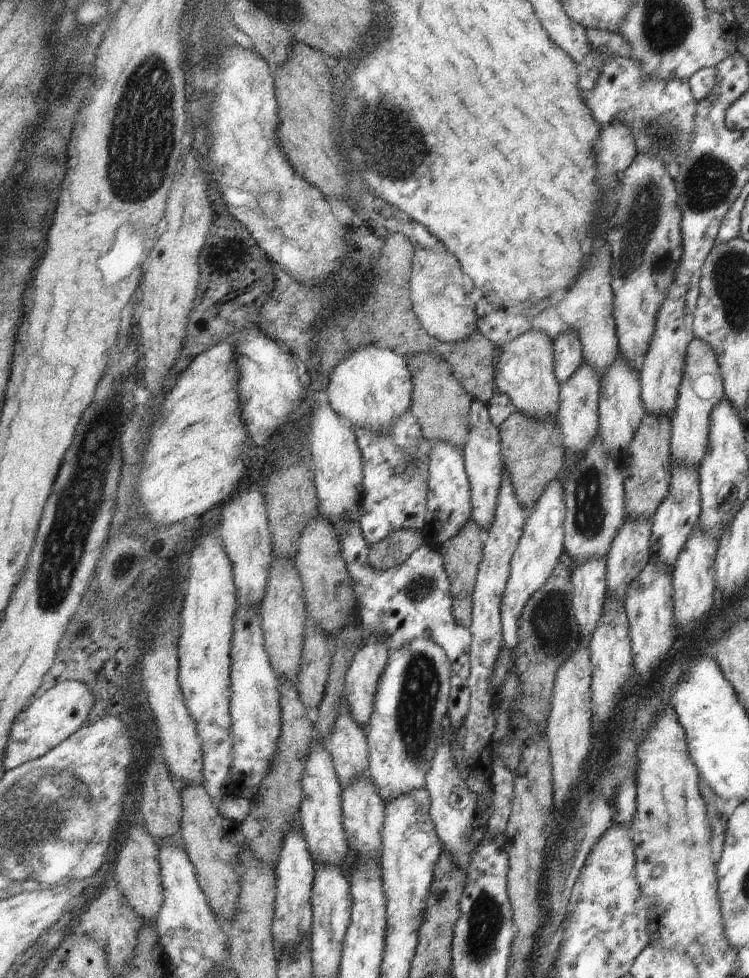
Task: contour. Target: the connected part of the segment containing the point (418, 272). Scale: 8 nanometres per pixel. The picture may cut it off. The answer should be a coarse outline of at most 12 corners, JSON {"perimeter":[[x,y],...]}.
{"perimeter":[[417,247],[414,314],[440,343],[478,329],[459,260]]}

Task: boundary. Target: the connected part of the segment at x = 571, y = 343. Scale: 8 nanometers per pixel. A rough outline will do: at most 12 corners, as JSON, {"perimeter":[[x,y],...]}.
{"perimeter":[[576,331],[554,341],[560,385],[582,368],[584,349]]}

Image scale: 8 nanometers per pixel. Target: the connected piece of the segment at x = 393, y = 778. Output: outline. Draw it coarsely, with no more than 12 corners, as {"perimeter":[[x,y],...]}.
{"perimeter":[[433,640],[392,651],[366,729],[382,800],[426,786],[451,693]]}

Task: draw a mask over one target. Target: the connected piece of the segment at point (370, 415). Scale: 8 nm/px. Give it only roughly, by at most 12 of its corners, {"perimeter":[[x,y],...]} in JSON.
{"perimeter":[[367,346],[330,376],[351,427],[389,431],[414,400],[408,362]]}

